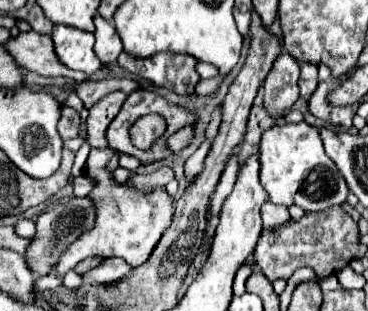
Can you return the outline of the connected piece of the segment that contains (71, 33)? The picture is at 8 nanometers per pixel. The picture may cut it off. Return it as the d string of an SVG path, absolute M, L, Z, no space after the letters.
M53 26L53 44L57 58L71 70L85 72L91 76L101 68L99 58L93 52L93 34L69 26Z

